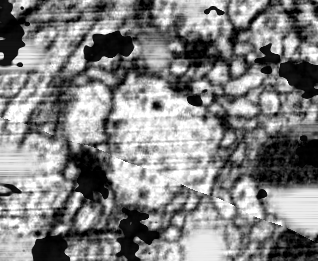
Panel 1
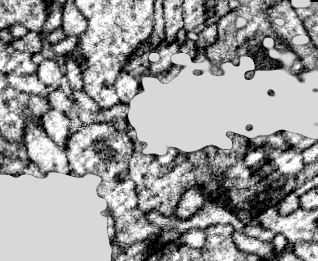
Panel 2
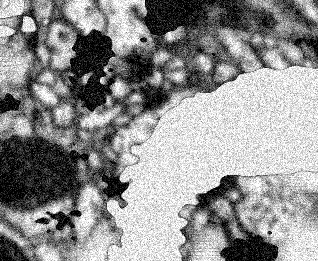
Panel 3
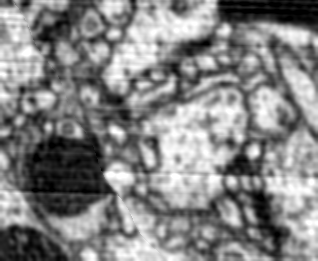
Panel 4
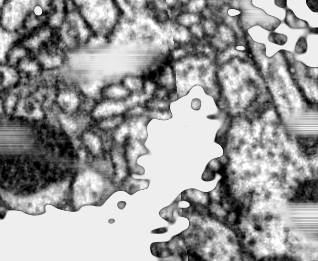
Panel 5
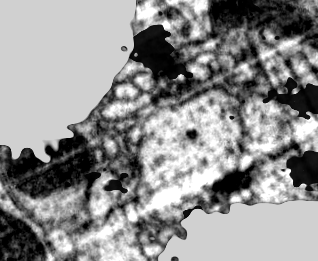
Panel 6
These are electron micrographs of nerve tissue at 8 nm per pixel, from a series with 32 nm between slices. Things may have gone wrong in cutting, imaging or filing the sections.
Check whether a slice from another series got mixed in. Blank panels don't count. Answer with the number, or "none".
2

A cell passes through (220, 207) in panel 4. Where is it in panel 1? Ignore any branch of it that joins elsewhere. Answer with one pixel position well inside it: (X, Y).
(89, 214)

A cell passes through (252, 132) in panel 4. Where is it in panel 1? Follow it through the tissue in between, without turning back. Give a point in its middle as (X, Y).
(85, 110)

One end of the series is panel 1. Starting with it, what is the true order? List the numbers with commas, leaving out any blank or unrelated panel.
1, 3, 6, 5, 4

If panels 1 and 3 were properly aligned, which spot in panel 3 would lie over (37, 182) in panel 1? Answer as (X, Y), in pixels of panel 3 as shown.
(270, 205)

